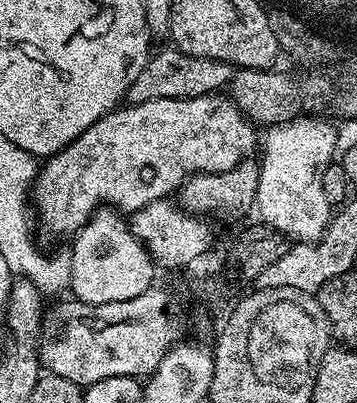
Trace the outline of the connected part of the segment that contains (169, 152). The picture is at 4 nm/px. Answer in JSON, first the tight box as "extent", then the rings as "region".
{"extent":[30,95,257,239],"region":[[[209,95],[124,103],[86,127],[82,135],[39,166],[30,201],[39,228],[41,225],[46,232],[68,239],[101,207],[111,207],[121,214],[131,215],[138,211],[138,207],[146,207],[146,203],[171,198],[188,178],[198,173],[230,172],[233,167],[251,158],[255,149],[257,152],[257,126],[245,117],[231,96]]]}

